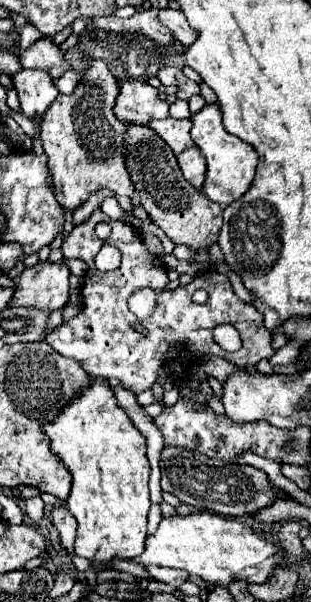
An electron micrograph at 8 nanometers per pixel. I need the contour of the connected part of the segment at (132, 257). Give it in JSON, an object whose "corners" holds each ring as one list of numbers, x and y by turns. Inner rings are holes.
{"corners":[[96,210,84,224,76,226,62,242,62,254,64,258,80,258,88,264,88,272,84,276,84,288,82,288,82,300,84,310,80,310,74,318,68,322,62,322,56,330,52,330,46,336,46,342,62,356,76,358,82,368,92,376,104,376,104,378,118,378,120,384,130,390,132,394,140,394,144,390,150,390,160,374,168,374,174,380,184,378,186,370,198,356,214,354,222,356,228,362,236,366,254,366,262,358,270,358,274,354,274,348,270,346,272,332,264,328,262,314,252,306,244,304,232,290,232,284,224,274,218,272,204,272,202,276,196,276,188,286,180,286,176,290,166,290,168,274,164,272,164,284,162,284,162,260,152,256,148,248,144,246,140,234,136,228,120,222,110,220,102,210],[98,222,108,222,112,228,112,234,104,240,106,244,116,246,122,252,122,266,114,272,98,272,94,266,94,256,102,248,102,240,94,234,94,226],[138,288,152,288,160,290,156,296,156,310,152,316,138,320,128,310,128,298],[204,288,208,292,206,304,196,304,192,300,194,290],[218,324,232,324,242,338,242,350,240,352,224,352,214,340,212,330],[172,346,180,346,184,356,168,358,168,350]]}

